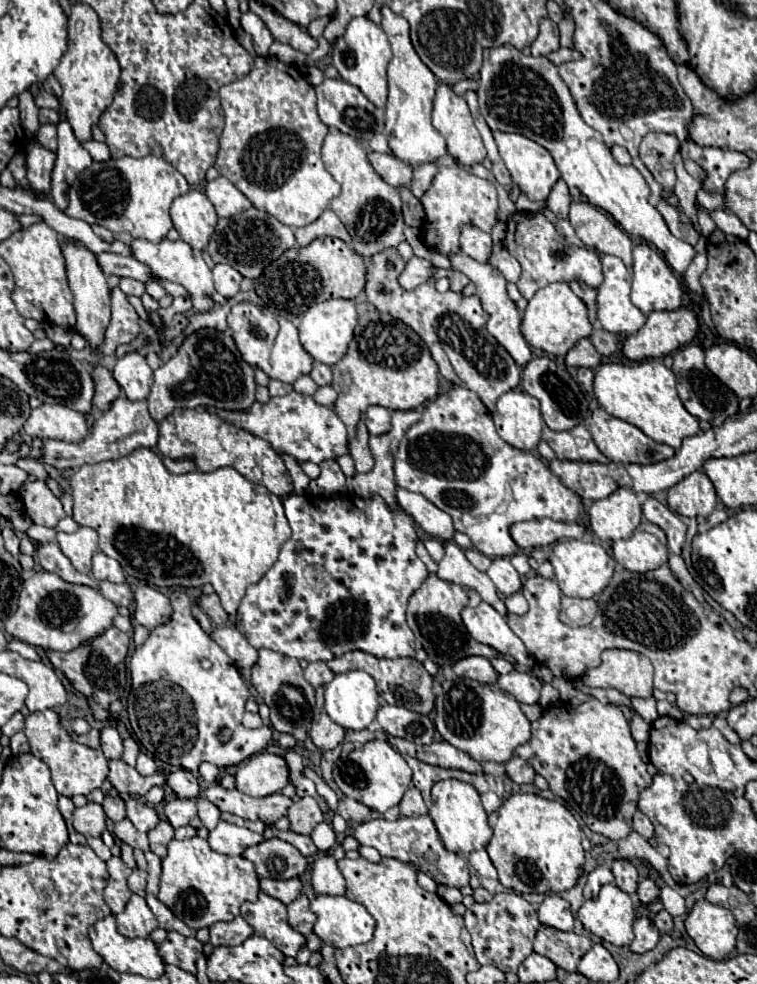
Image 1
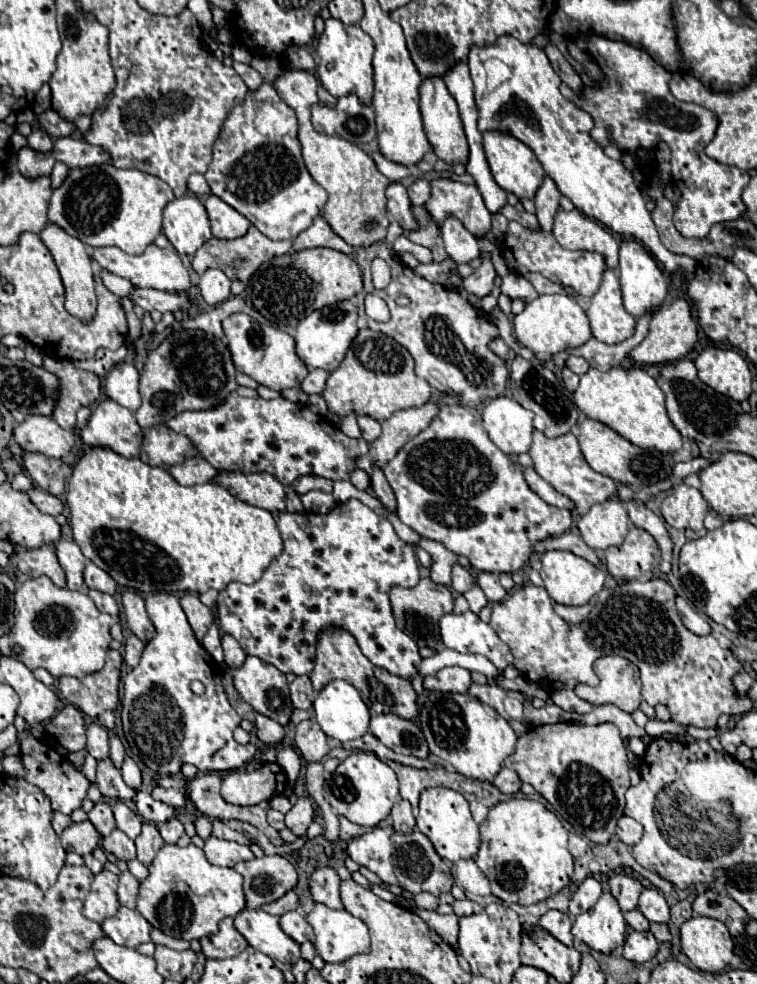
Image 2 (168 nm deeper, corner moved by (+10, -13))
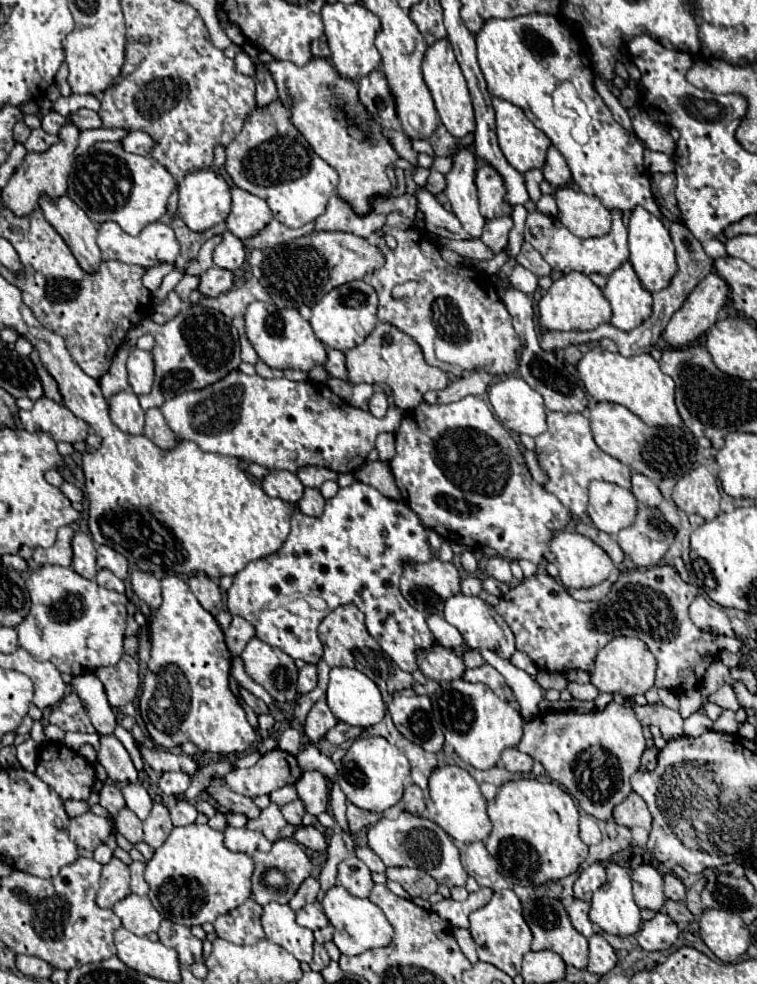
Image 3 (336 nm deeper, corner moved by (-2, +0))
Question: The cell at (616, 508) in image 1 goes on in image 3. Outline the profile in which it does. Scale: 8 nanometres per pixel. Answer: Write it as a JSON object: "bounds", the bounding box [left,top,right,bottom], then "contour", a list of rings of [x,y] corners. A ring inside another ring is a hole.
{"bounds":[587,481,637,535],"contour":[[[593,481],[589,485],[587,513],[599,531],[613,535],[633,525],[637,515],[637,499],[629,489],[617,487],[615,483]]]}

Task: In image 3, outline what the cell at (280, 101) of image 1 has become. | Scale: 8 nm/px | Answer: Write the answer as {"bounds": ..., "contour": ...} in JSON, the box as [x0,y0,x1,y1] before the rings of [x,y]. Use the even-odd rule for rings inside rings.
{"bounds":[225,97,337,227],"contour":[[[279,97],[267,107],[255,107],[255,111],[245,119],[243,131],[225,147],[225,153],[225,171],[229,173],[231,181],[239,189],[265,199],[269,209],[273,211],[273,217],[287,227],[303,227],[305,223],[315,221],[325,211],[329,197],[335,193],[337,171],[327,165],[319,155],[315,155],[307,139],[297,131],[297,127],[293,127],[289,107],[281,103]]]}

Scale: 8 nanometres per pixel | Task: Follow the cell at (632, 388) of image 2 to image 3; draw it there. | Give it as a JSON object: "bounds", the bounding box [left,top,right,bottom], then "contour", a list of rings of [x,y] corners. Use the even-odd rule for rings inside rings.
{"bounds":[577,347,681,427],"contour":[[[593,347],[583,355],[583,359],[577,365],[579,379],[583,381],[587,393],[595,401],[609,401],[619,403],[633,411],[639,419],[645,419],[649,427],[681,427],[681,415],[675,407],[675,383],[669,375],[665,375],[659,369],[659,363],[649,355],[633,355],[623,357],[619,353],[601,351],[599,347]]]}

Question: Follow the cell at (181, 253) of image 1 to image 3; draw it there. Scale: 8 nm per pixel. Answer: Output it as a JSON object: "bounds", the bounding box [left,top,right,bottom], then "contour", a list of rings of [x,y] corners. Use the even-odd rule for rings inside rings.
{"bounds":[97,221,181,267],"contour":[[[161,221],[147,225],[137,237],[125,233],[117,223],[103,223],[99,227],[99,235],[97,235],[97,245],[103,253],[103,259],[115,259],[127,265],[139,265],[139,267],[155,267],[159,263],[175,263],[181,257],[181,243],[177,241],[173,229]]]}

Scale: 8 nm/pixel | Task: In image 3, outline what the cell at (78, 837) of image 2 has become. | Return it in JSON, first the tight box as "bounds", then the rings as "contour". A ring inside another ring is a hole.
{"bounds":[69,811,113,851],"contour":[[[91,811],[71,819],[71,825],[69,825],[71,841],[77,843],[79,847],[85,847],[85,849],[91,849],[91,851],[97,845],[105,843],[107,837],[111,835],[111,831],[113,831],[113,825],[109,823],[109,819],[99,817]]]}

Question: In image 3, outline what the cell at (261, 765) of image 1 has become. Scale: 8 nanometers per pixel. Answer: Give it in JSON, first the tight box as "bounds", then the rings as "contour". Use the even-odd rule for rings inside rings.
{"bounds":[225,749,301,797],"contour":[[[281,749],[261,755],[261,759],[249,769],[235,769],[225,775],[225,783],[231,791],[247,797],[271,793],[283,785],[295,783],[301,777],[301,767],[291,753]]]}

